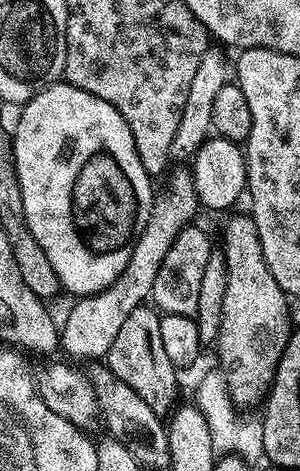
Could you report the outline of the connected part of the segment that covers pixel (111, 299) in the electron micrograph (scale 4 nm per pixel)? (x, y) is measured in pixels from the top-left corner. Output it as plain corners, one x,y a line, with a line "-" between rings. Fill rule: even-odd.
184,168
170,180
170,190
153,205
151,217
139,231
136,244
132,248
130,262
118,278
104,291
92,296
79,297
66,322
61,327
61,349
76,358
103,359
113,345
114,337
122,322
134,309
141,307
150,297
158,266
170,248
170,243
189,225
189,220
198,210
196,191
193,190
191,173

